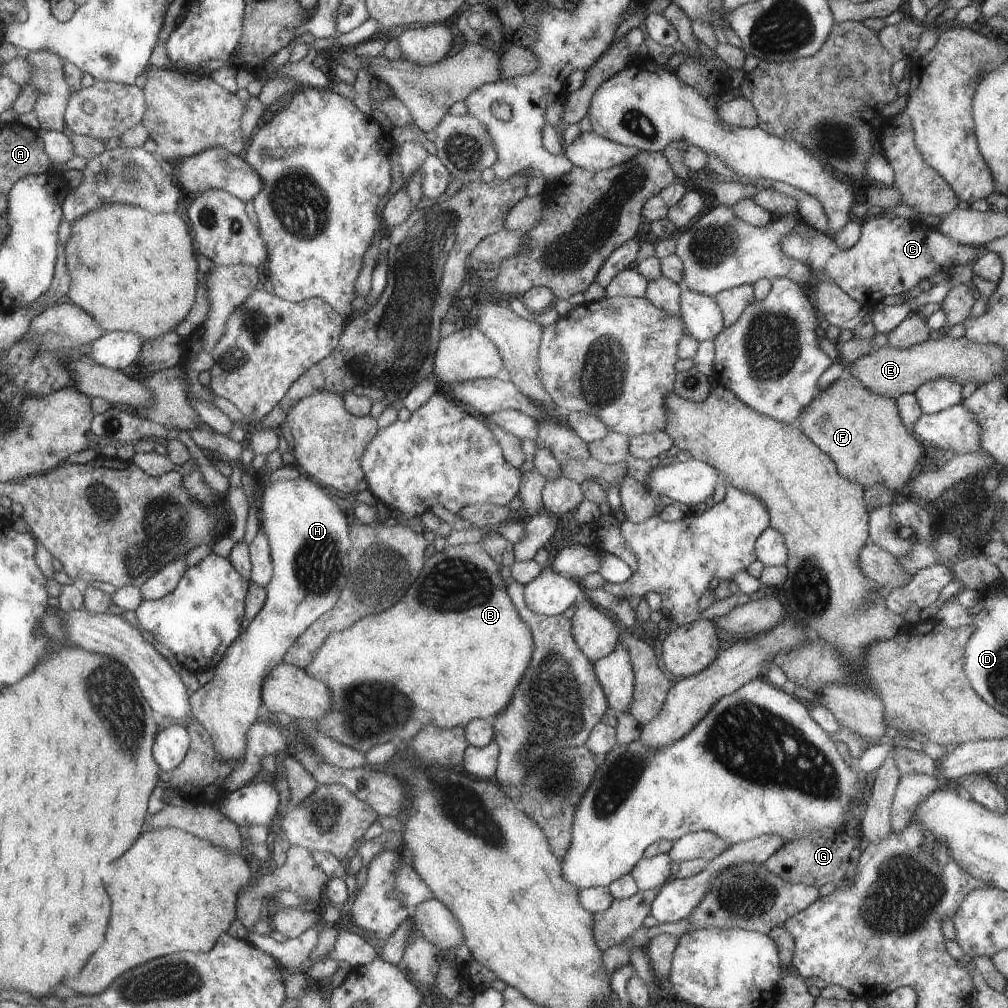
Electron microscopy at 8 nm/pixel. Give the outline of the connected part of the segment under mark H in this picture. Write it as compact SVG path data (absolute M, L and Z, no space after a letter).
M302 474L300 478L291 480L267 481L260 486L258 494L262 497L262 504L258 508L260 531L268 537L272 549L273 578L265 588L266 598L262 610L215 666L214 678L189 696L193 718L210 732L222 761L242 762L246 750L246 733L258 721L264 706L261 694L266 678L276 666L284 662L285 654L301 634L336 606L343 588L352 576L352 542L348 536L350 524L327 490L322 490L312 479Z

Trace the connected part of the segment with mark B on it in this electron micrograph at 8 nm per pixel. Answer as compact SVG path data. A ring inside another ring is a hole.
M468 543L448 545L444 552L437 552L430 556L419 578L393 607L376 614L366 615L352 627L330 634L322 643L321 648L316 651L313 660L304 669L311 677L322 681L329 687L332 708L329 713L317 720L317 727L330 738L336 739L351 749L368 752L378 744L384 744L394 738L410 741L428 725L434 725L439 729L451 729L459 726L465 727L474 719L492 720L510 702L517 684L521 682L529 667L533 650L532 629L521 619L516 605L509 596L505 581L502 580L500 565L490 556L482 543Z

